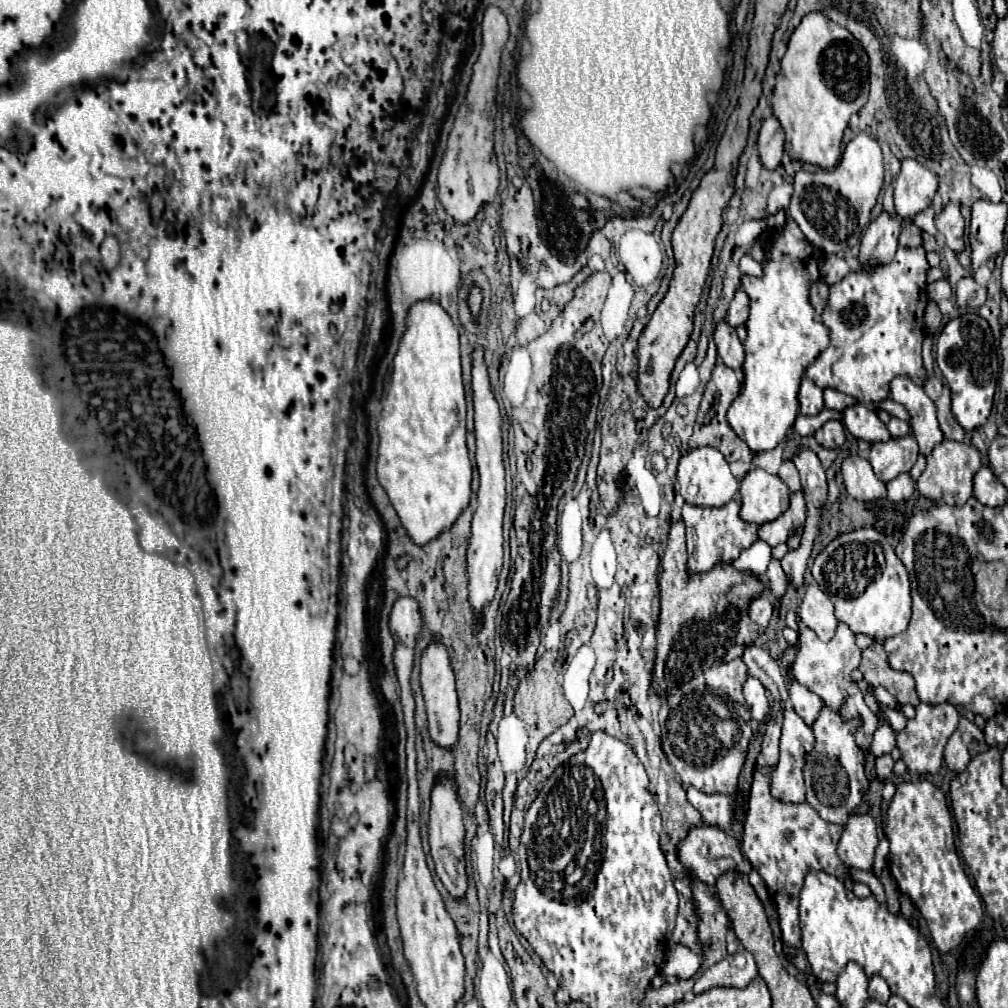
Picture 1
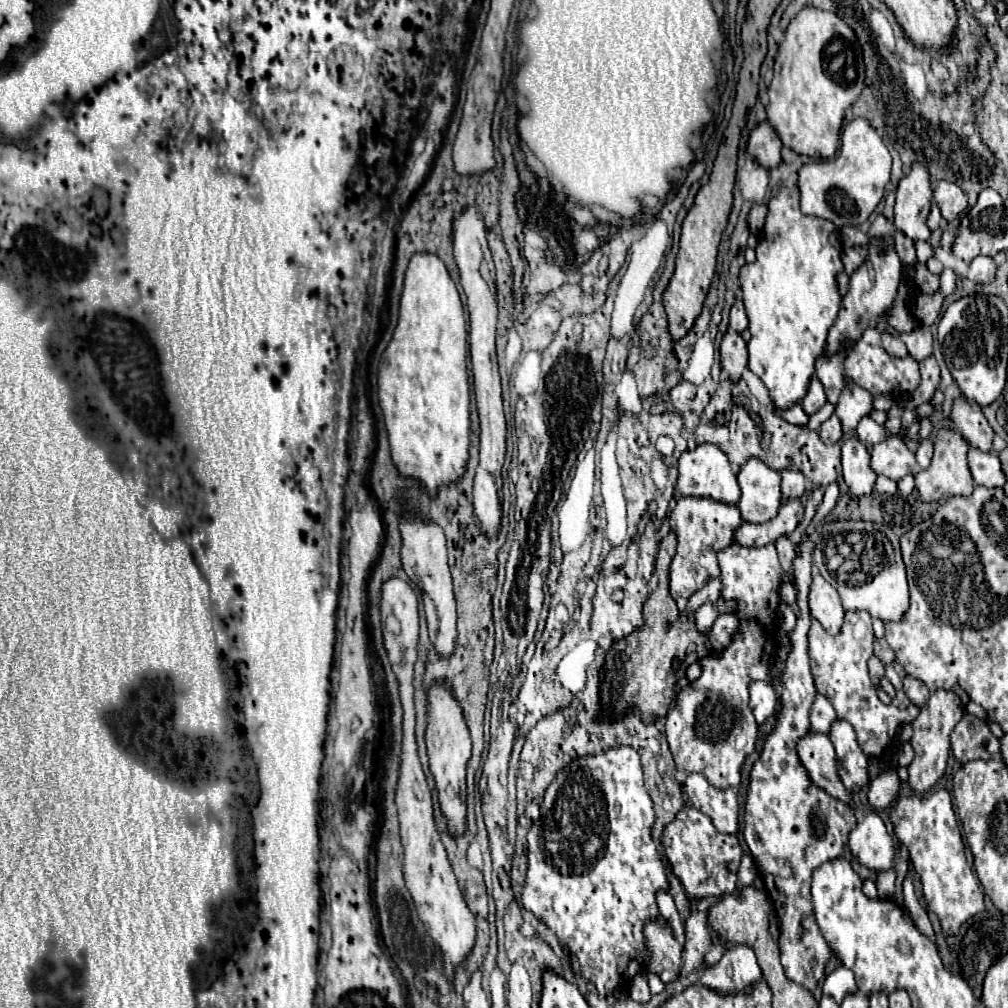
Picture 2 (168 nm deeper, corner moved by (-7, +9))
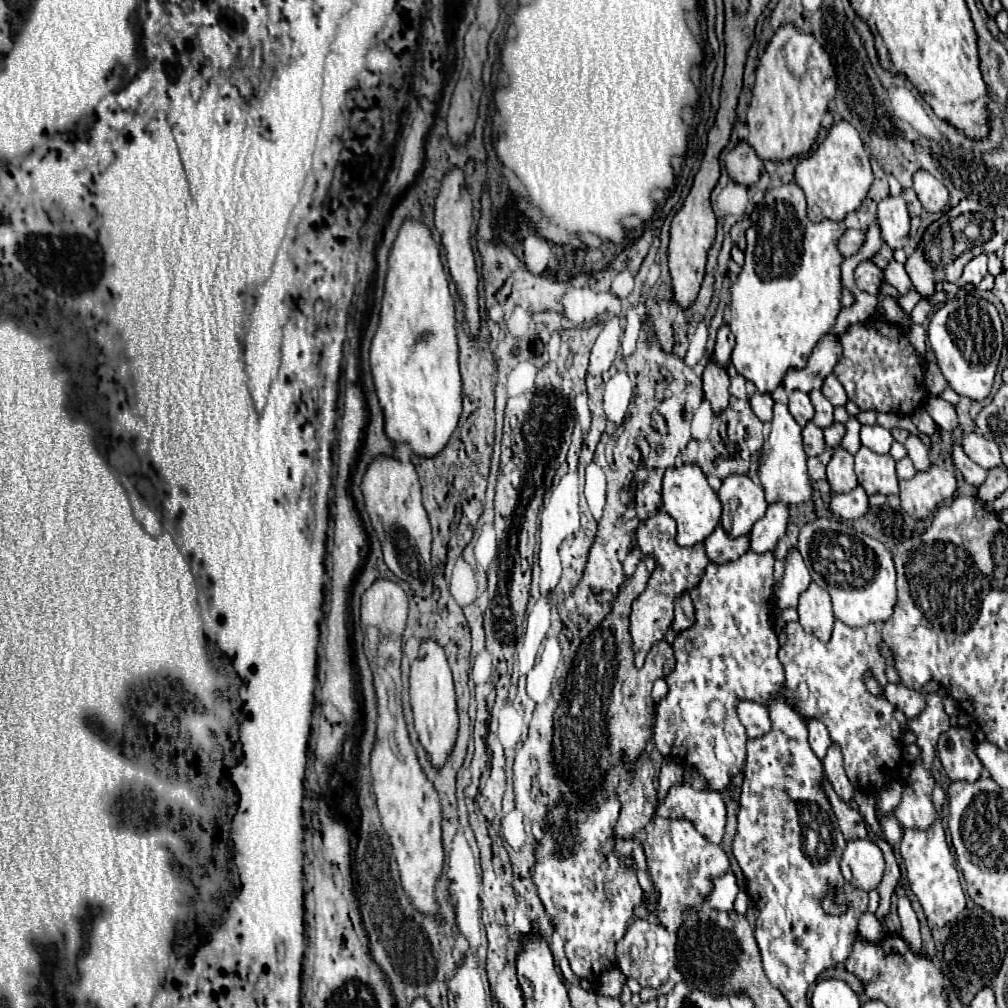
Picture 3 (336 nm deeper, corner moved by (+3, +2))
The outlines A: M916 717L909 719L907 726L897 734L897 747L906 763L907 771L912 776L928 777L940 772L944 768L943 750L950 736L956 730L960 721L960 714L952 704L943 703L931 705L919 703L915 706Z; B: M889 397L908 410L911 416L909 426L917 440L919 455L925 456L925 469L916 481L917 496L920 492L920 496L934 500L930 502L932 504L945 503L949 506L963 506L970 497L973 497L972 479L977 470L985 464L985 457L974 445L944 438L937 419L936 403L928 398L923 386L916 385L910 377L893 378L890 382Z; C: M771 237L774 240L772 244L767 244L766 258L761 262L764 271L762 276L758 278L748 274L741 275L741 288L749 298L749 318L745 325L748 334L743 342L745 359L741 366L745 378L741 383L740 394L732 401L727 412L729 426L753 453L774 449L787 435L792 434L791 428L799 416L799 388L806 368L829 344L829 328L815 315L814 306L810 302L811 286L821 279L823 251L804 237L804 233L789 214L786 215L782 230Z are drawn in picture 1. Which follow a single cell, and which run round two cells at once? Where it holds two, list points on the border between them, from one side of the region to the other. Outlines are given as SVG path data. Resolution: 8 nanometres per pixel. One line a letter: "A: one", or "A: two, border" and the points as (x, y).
A: one
B: two, border (944, 438), (938, 441), (933, 446), (931, 452), (925, 457)
C: one

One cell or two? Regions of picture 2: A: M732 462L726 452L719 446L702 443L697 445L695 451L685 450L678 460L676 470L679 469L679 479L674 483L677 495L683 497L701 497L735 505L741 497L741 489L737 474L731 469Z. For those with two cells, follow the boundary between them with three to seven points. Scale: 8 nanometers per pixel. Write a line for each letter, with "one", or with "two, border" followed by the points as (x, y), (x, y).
A: one

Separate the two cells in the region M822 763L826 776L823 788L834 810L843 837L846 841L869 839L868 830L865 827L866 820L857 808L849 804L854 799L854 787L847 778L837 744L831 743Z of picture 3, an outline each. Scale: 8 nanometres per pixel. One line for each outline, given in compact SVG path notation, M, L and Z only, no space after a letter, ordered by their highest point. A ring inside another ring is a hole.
M831 743L831 747L829 747L822 763L830 787L833 787L834 792L841 800L849 803L854 799L854 787L847 778L842 755L837 744Z
M825 780L823 784L825 793L829 798L835 817L837 818L838 827L841 830L846 841L866 840L869 839L868 830L865 827L866 820L857 808L853 808L848 802L844 802L830 787L830 782Z

